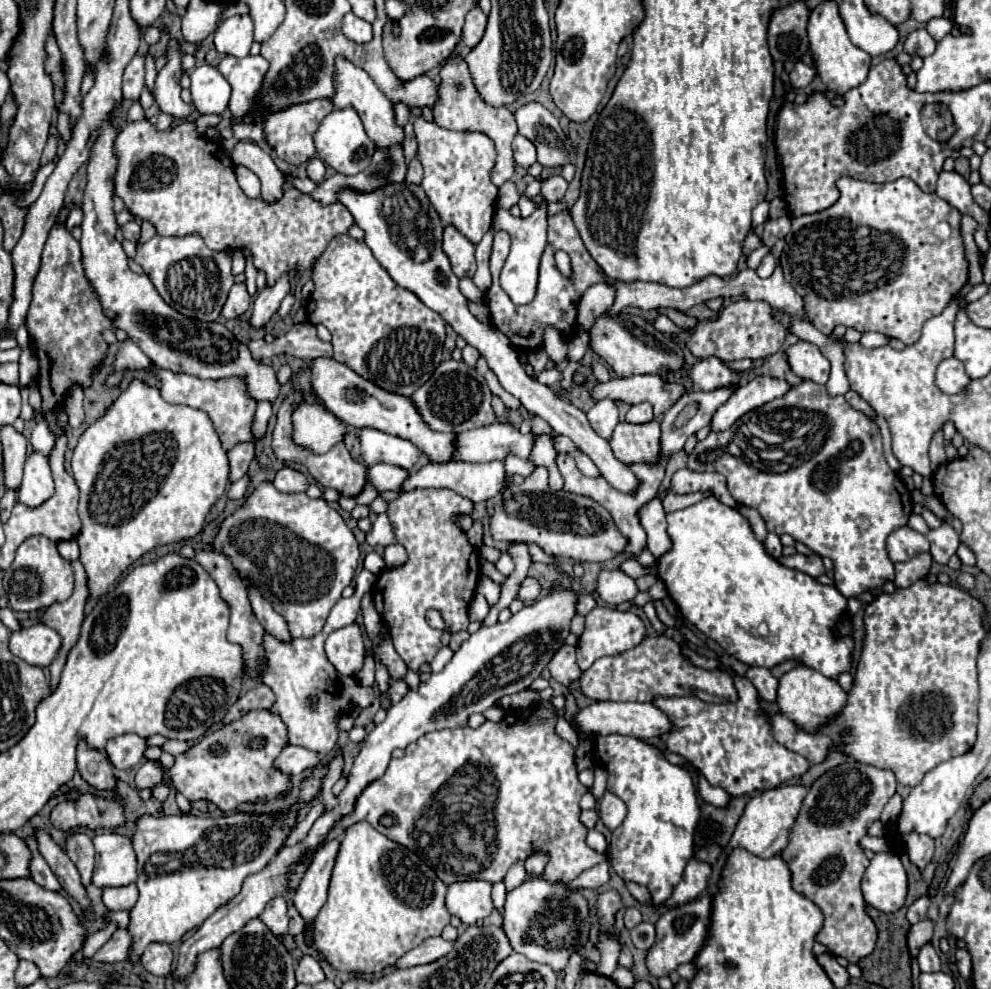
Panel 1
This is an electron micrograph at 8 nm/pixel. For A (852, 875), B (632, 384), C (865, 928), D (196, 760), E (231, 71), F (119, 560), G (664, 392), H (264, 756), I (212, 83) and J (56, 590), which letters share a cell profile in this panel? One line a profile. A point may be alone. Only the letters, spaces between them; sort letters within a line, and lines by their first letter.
A C
B G
D H
E
F
I
J

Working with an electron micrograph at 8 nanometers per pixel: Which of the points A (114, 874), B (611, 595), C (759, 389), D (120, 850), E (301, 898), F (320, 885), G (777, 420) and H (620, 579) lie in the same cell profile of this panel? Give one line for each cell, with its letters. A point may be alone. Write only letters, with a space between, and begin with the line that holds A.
A D
B H
C
E F
G

